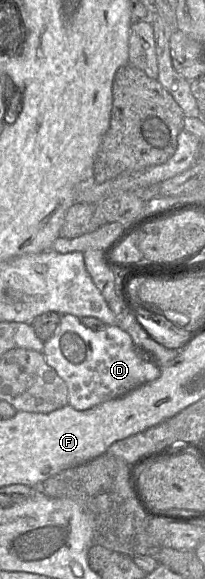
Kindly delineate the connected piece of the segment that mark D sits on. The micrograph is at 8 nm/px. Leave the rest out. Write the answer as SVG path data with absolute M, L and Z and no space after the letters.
M62 314L54 334L44 342L46 362L64 380L68 404L76 410L87 410L105 401L121 397L133 389L157 379L161 369L133 343L130 335L117 324L93 331L80 318Z

